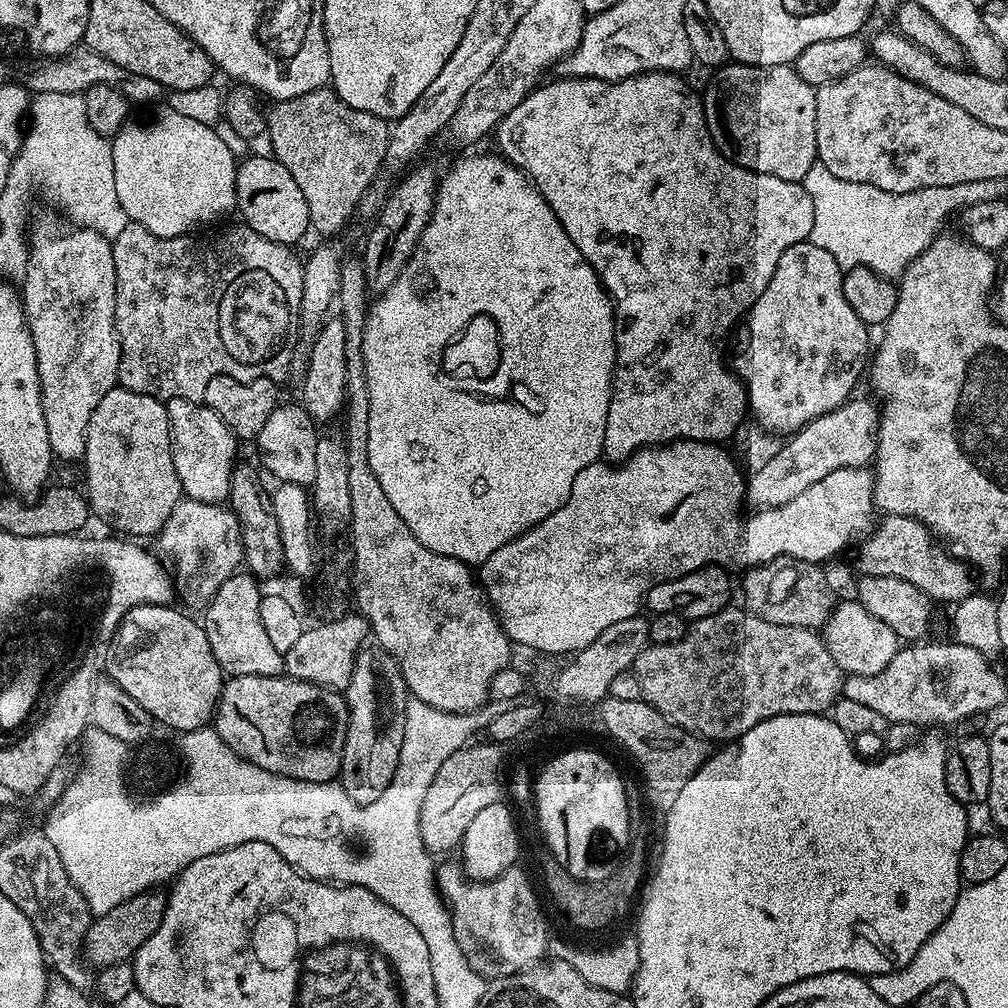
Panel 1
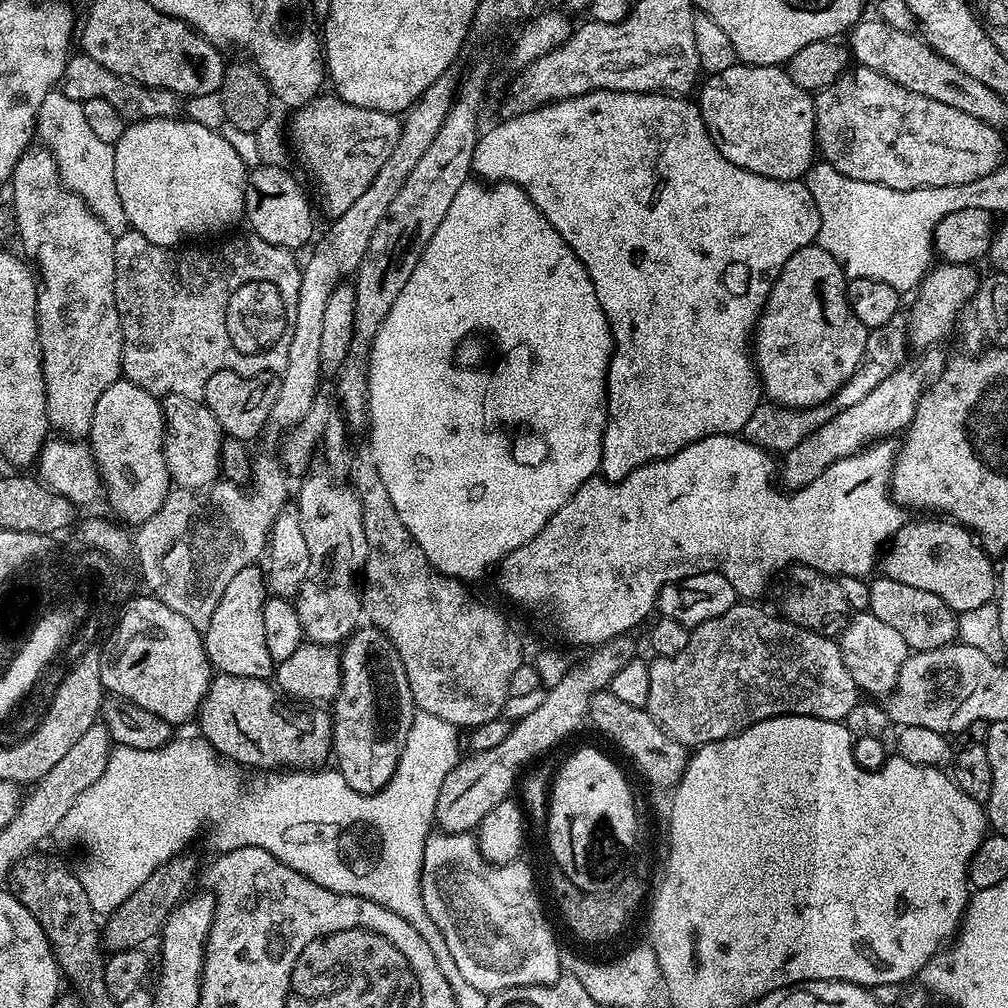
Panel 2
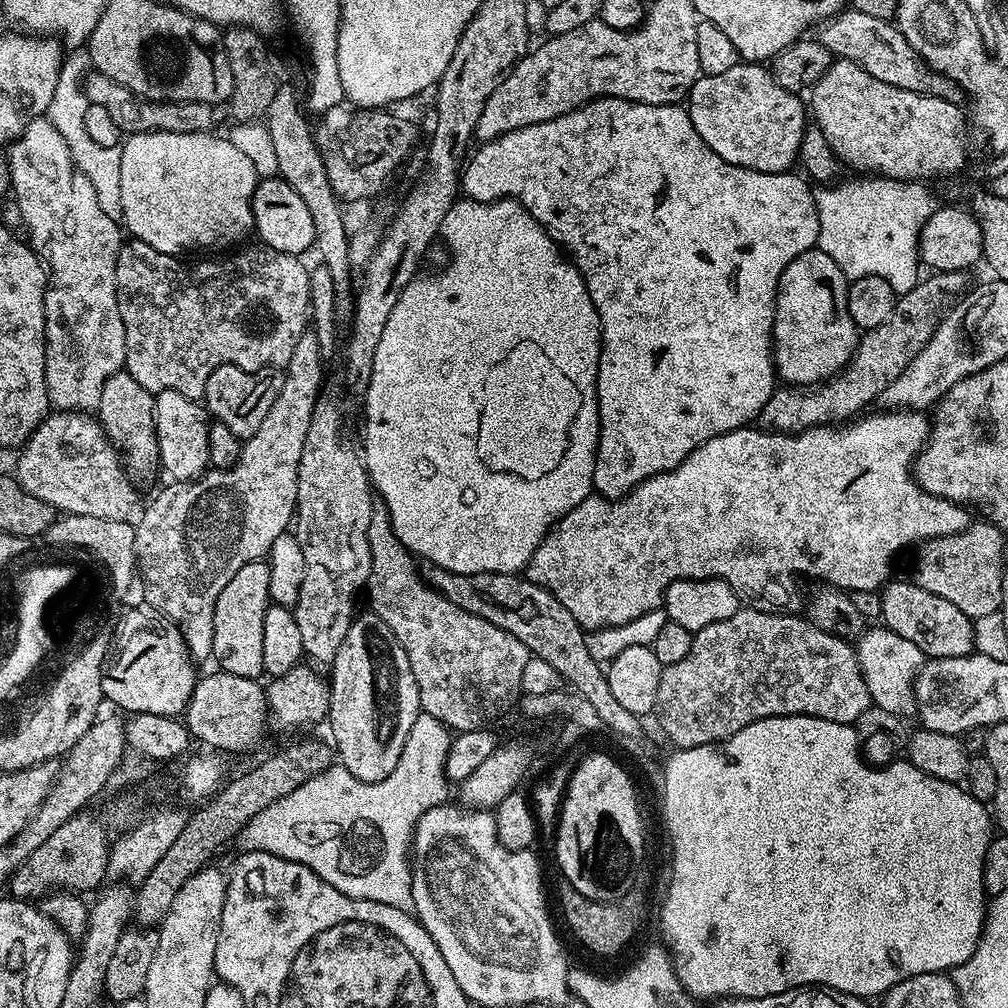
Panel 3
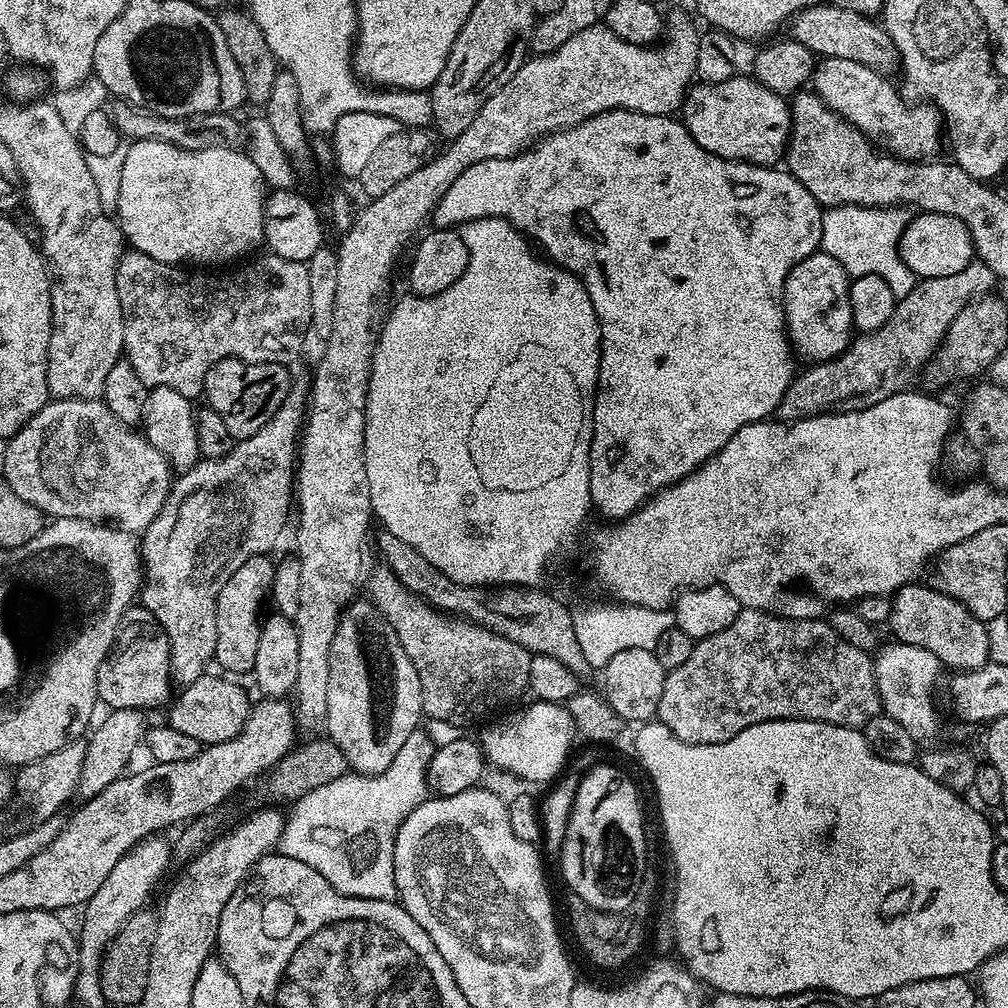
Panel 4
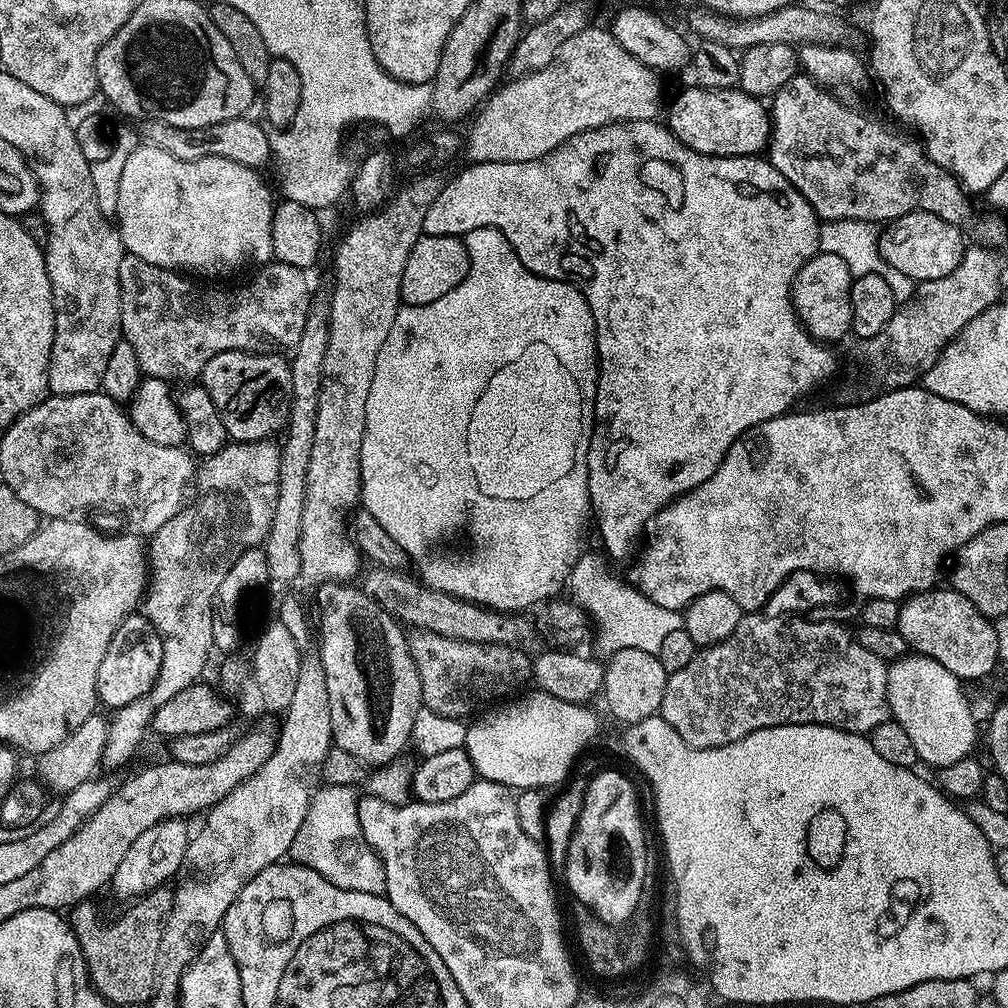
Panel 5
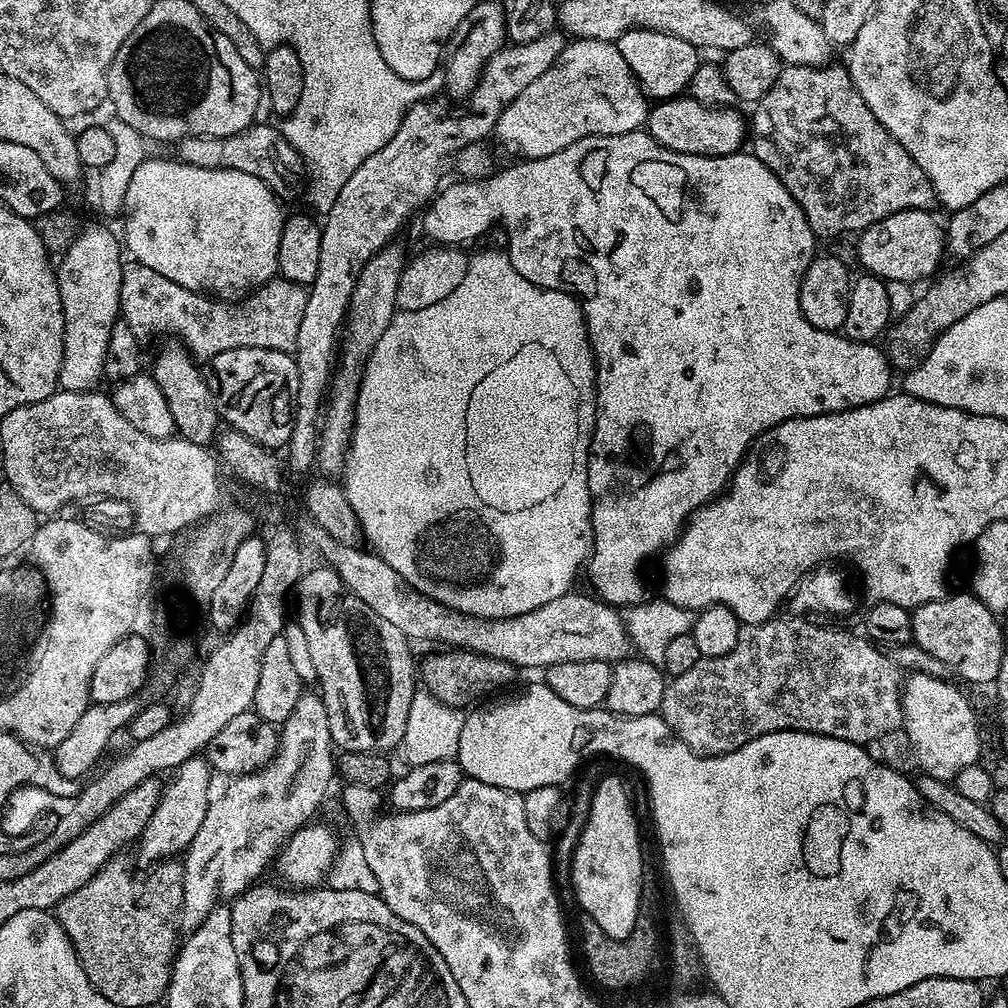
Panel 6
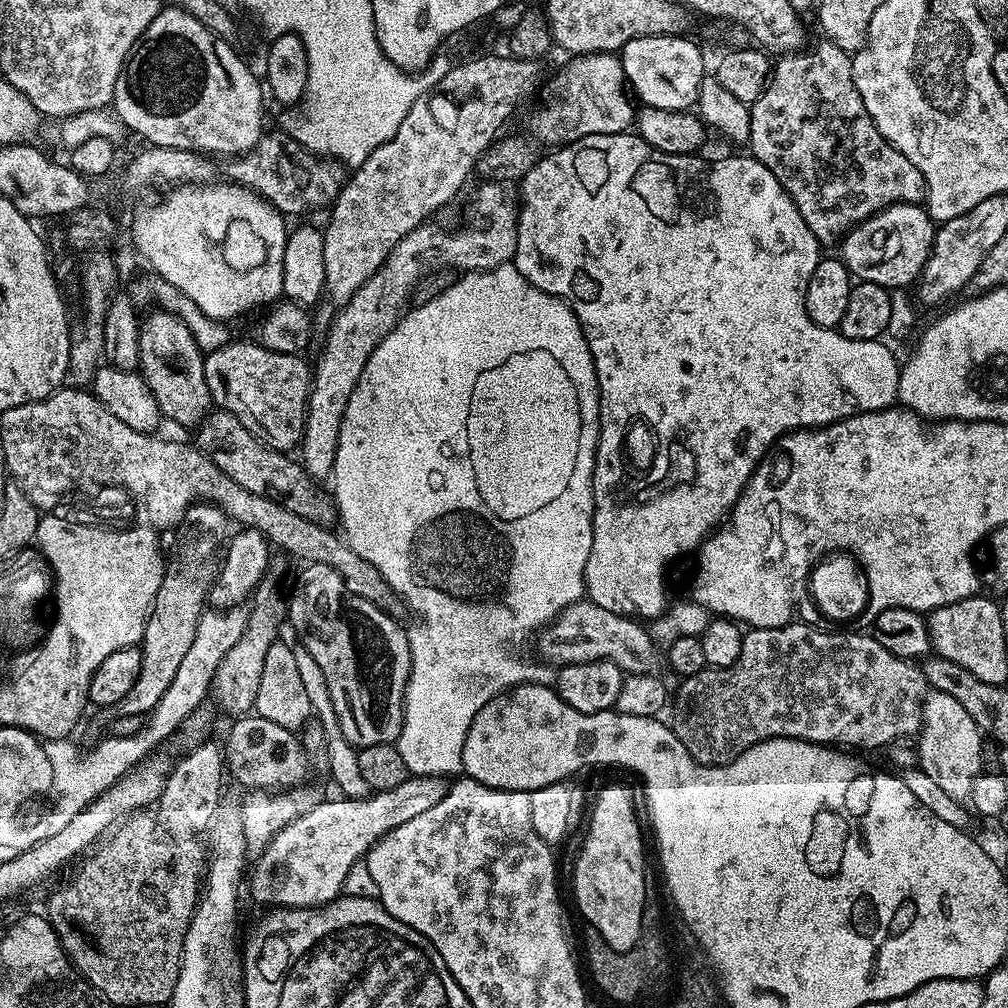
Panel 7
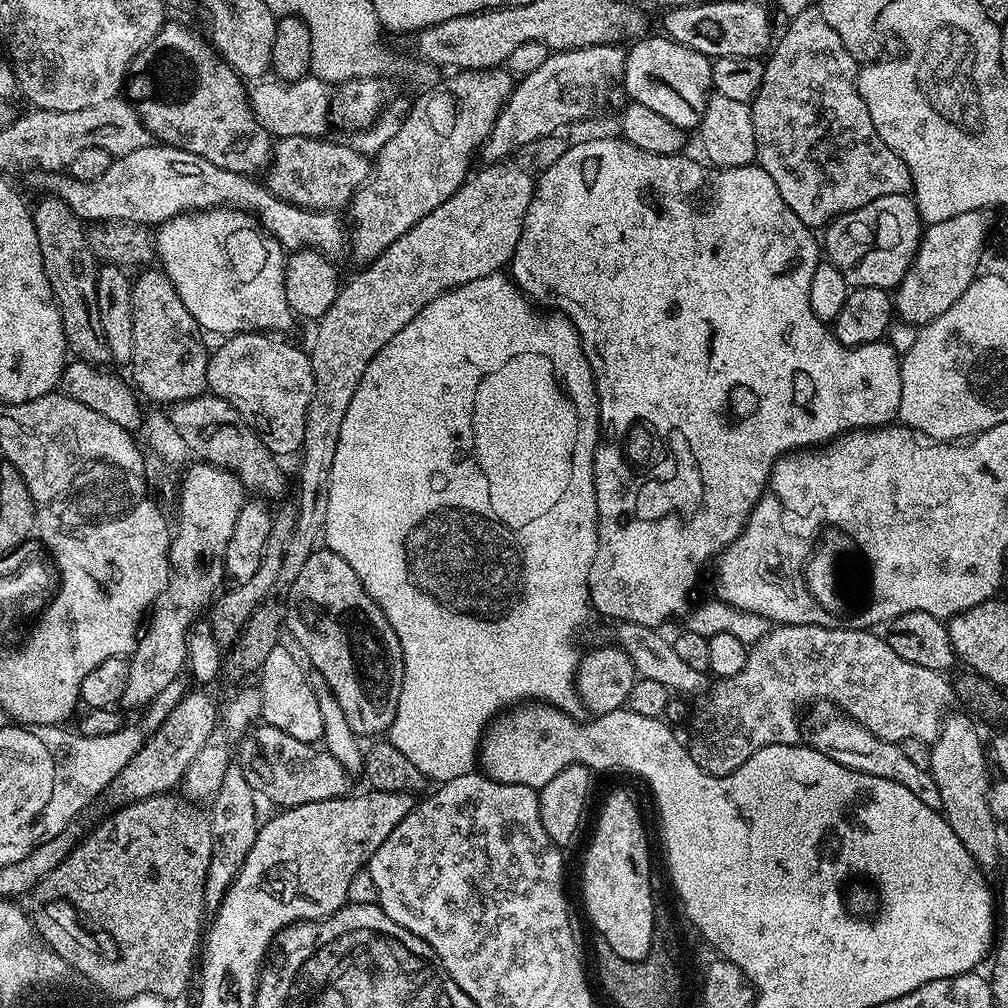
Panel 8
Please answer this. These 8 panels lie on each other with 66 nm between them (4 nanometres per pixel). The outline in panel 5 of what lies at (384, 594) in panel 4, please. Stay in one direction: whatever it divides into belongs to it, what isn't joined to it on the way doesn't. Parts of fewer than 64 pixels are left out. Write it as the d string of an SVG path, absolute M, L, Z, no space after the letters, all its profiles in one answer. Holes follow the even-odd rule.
M418 630L409 637L409 648L422 686L423 698L421 703L427 711L440 714L442 717L454 717L456 719L471 717L476 711L480 710L478 709L480 706L488 703L488 705L491 705L496 701L509 697L512 694L510 692L531 679L531 657L522 652L523 649L511 645L466 643Z

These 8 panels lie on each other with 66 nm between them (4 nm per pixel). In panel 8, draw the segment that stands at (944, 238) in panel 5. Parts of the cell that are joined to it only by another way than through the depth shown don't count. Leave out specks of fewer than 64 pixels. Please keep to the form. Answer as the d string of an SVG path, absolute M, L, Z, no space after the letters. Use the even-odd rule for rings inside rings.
M886 194L886 198L874 198L874 202L866 202L858 210L841 212L836 219L829 220L822 232L822 252L827 263L833 264L852 288L878 286L892 290L902 282L912 264L921 235L922 221L916 213L915 199L908 194Z

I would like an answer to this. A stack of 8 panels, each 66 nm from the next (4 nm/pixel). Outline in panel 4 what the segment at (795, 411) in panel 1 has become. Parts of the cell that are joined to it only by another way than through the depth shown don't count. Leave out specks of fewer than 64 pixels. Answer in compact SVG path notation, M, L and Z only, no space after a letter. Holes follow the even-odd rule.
M822 250L802 258L802 262L790 270L784 283L784 327L788 329L788 343L801 361L835 360L852 343L854 329L850 314L849 283L846 269Z

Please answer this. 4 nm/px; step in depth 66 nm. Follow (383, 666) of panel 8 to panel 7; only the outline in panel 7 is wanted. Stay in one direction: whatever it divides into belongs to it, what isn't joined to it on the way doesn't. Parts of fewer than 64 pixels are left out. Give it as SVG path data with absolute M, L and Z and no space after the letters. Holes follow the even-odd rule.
M310 564L301 567L300 577L296 580L296 585L292 588L292 597L289 595L286 600L286 620L294 631L300 635L299 643L314 657L314 662L318 662L318 667L322 669L322 674L326 678L326 687L330 690L330 702L334 704L334 714L338 716L338 726L342 726L342 734L346 742L350 742L357 750L366 746L382 746L383 744L396 744L400 738L400 731L404 725L404 695L408 685L408 675L410 674L410 646L408 645L408 633L402 627L395 624L393 617L382 611L377 604L366 602L358 594L354 594L346 586L346 582L340 577L338 570L326 564Z

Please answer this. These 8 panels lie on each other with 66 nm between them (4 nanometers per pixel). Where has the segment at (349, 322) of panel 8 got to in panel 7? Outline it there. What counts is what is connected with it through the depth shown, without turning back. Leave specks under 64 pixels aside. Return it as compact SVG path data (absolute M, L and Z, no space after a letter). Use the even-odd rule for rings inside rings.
M484 182L476 192L476 201L468 212L468 221L461 228L439 228L436 222L419 224L406 238L402 238L390 250L384 265L353 294L342 307L335 309L327 325L320 357L310 376L308 407L304 409L304 437L298 445L299 463L313 481L324 482L331 477L334 458L338 450L338 438L342 418L346 414L346 402L368 364L373 350L394 330L406 311L404 303L412 287L423 276L440 272L453 264L457 273L485 272L509 263L515 257L518 242L518 200L511 187L500 182Z

